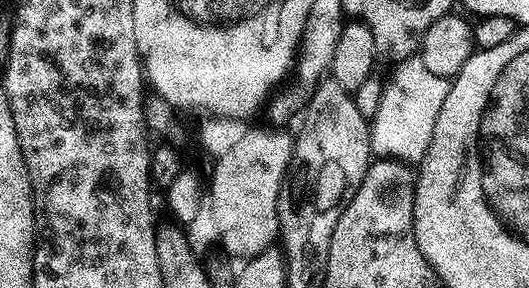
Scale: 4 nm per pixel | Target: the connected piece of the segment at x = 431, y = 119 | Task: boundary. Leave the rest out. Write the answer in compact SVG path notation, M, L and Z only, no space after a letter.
M413 54L395 65L392 77L380 92L376 113L370 116L372 155L376 158L403 160L409 165L419 165L428 153L430 138L434 134L434 122L438 122L438 110L446 102L450 83L449 77L434 74Z

